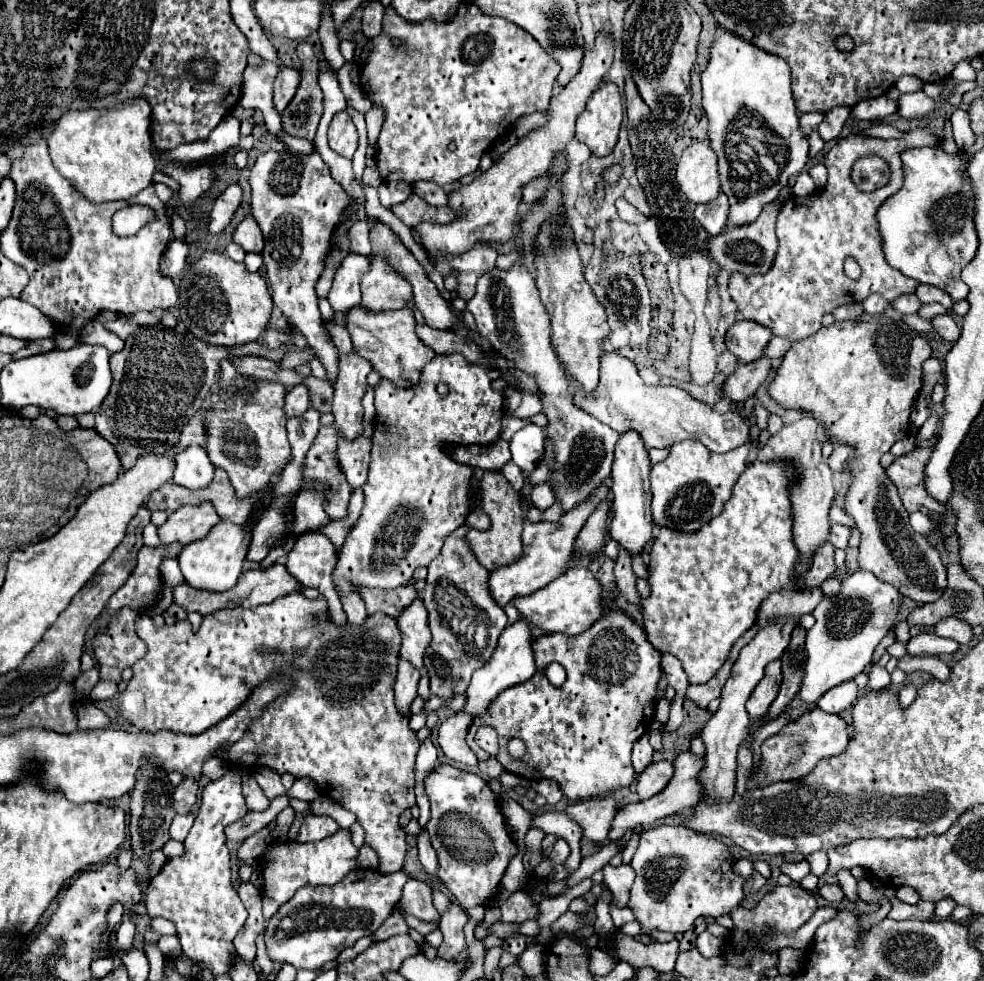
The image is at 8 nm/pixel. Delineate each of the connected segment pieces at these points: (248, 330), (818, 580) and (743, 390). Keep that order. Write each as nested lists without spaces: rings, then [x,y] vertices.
[[[205,252],[189,264],[179,278],[179,322],[199,340],[219,346],[235,346],[257,340],[269,324],[273,300],[265,278],[249,272],[243,262],[231,260],[227,254]]]
[[[753,462],[741,474],[737,484],[733,486],[733,494],[725,504],[723,514],[713,518],[701,530],[691,534],[673,532],[669,528],[661,528],[661,534],[655,538],[651,548],[649,562],[649,584],[651,598],[643,602],[643,622],[647,630],[647,638],[659,652],[669,652],[677,656],[683,664],[683,670],[691,684],[709,682],[723,662],[729,656],[733,642],[755,624],[755,614],[759,604],[775,590],[809,590],[813,586],[821,586],[825,578],[835,574],[833,562],[833,546],[825,542],[819,552],[813,556],[809,570],[795,584],[789,574],[799,558],[799,552],[793,544],[791,528],[791,500],[789,500],[789,482],[795,478],[795,472],[783,462],[763,464]]]
[[[765,356],[751,364],[741,364],[737,368],[737,372],[733,372],[733,376],[729,376],[729,380],[725,380],[723,396],[735,404],[743,404],[747,398],[751,398],[755,394],[759,384],[767,378],[769,370],[771,370],[771,364]]]

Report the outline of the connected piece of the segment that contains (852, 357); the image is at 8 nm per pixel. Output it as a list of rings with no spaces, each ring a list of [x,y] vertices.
[[[865,312],[865,314],[863,314],[859,320],[855,320],[855,322],[853,322],[853,320],[835,322],[833,326],[821,328],[821,330],[815,332],[813,336],[795,342],[795,344],[791,346],[791,350],[783,356],[781,366],[777,368],[775,378],[771,380],[771,384],[769,384],[769,388],[767,388],[767,394],[769,394],[779,406],[783,406],[783,408],[793,408],[793,410],[801,410],[801,412],[809,412],[815,420],[819,420],[819,424],[821,424],[821,428],[823,428],[823,432],[825,432],[825,436],[827,436],[827,440],[839,442],[839,444],[849,444],[849,446],[853,448],[853,458],[849,460],[849,470],[851,470],[853,480],[851,480],[851,486],[849,486],[849,490],[847,490],[847,494],[845,494],[845,512],[847,512],[849,516],[853,516],[855,526],[857,526],[859,532],[861,532],[859,566],[861,566],[863,570],[873,572],[879,580],[883,580],[883,582],[887,582],[887,584],[893,584],[903,596],[907,596],[907,598],[911,598],[911,600],[915,600],[915,602],[921,602],[921,604],[935,602],[935,600],[943,594],[943,590],[945,590],[945,586],[947,586],[947,570],[945,570],[945,566],[941,564],[939,550],[933,548],[933,546],[925,540],[925,536],[917,534],[917,532],[911,528],[911,524],[909,524],[909,512],[907,512],[905,506],[901,504],[901,498],[899,498],[899,494],[897,494],[897,488],[895,488],[893,482],[887,478],[887,472],[885,472],[885,468],[881,466],[879,460],[881,460],[881,456],[883,456],[885,452],[889,452],[889,448],[891,448],[897,440],[901,440],[901,438],[905,438],[905,436],[909,434],[909,414],[911,414],[911,408],[913,408],[913,404],[915,404],[915,400],[917,400],[917,396],[919,396],[919,390],[921,390],[921,364],[923,364],[929,356],[931,356],[931,346],[929,346],[929,342],[927,342],[925,338],[919,338],[919,334],[913,332],[907,324],[903,324],[903,322],[899,322],[899,320],[891,320],[891,318],[883,316],[883,314],[871,316],[871,314]]]

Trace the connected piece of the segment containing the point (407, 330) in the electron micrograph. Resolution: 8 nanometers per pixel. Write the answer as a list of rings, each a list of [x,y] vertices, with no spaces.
[[[359,304],[353,306],[353,310],[349,310],[345,328],[351,334],[355,352],[359,352],[359,356],[369,360],[373,364],[373,370],[379,372],[381,378],[387,378],[403,388],[417,386],[421,368],[427,362],[431,362],[431,358],[435,356],[435,352],[417,338],[413,310],[409,308],[389,310],[389,312],[367,312]]]

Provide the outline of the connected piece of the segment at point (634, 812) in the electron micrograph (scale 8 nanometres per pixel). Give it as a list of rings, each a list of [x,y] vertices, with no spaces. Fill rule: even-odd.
[[[681,752],[675,760],[675,774],[673,778],[669,780],[669,784],[665,786],[663,792],[659,792],[657,796],[649,798],[649,800],[641,800],[641,802],[635,802],[635,804],[627,804],[625,808],[617,810],[617,816],[615,816],[615,822],[609,830],[609,836],[607,836],[609,842],[616,842],[619,836],[623,836],[623,832],[635,824],[641,824],[641,826],[651,826],[655,820],[661,820],[669,814],[679,814],[683,810],[689,810],[693,808],[701,798],[703,798],[703,790],[701,790],[701,784],[699,784],[699,772],[703,768],[703,758],[697,758],[693,752]]]

